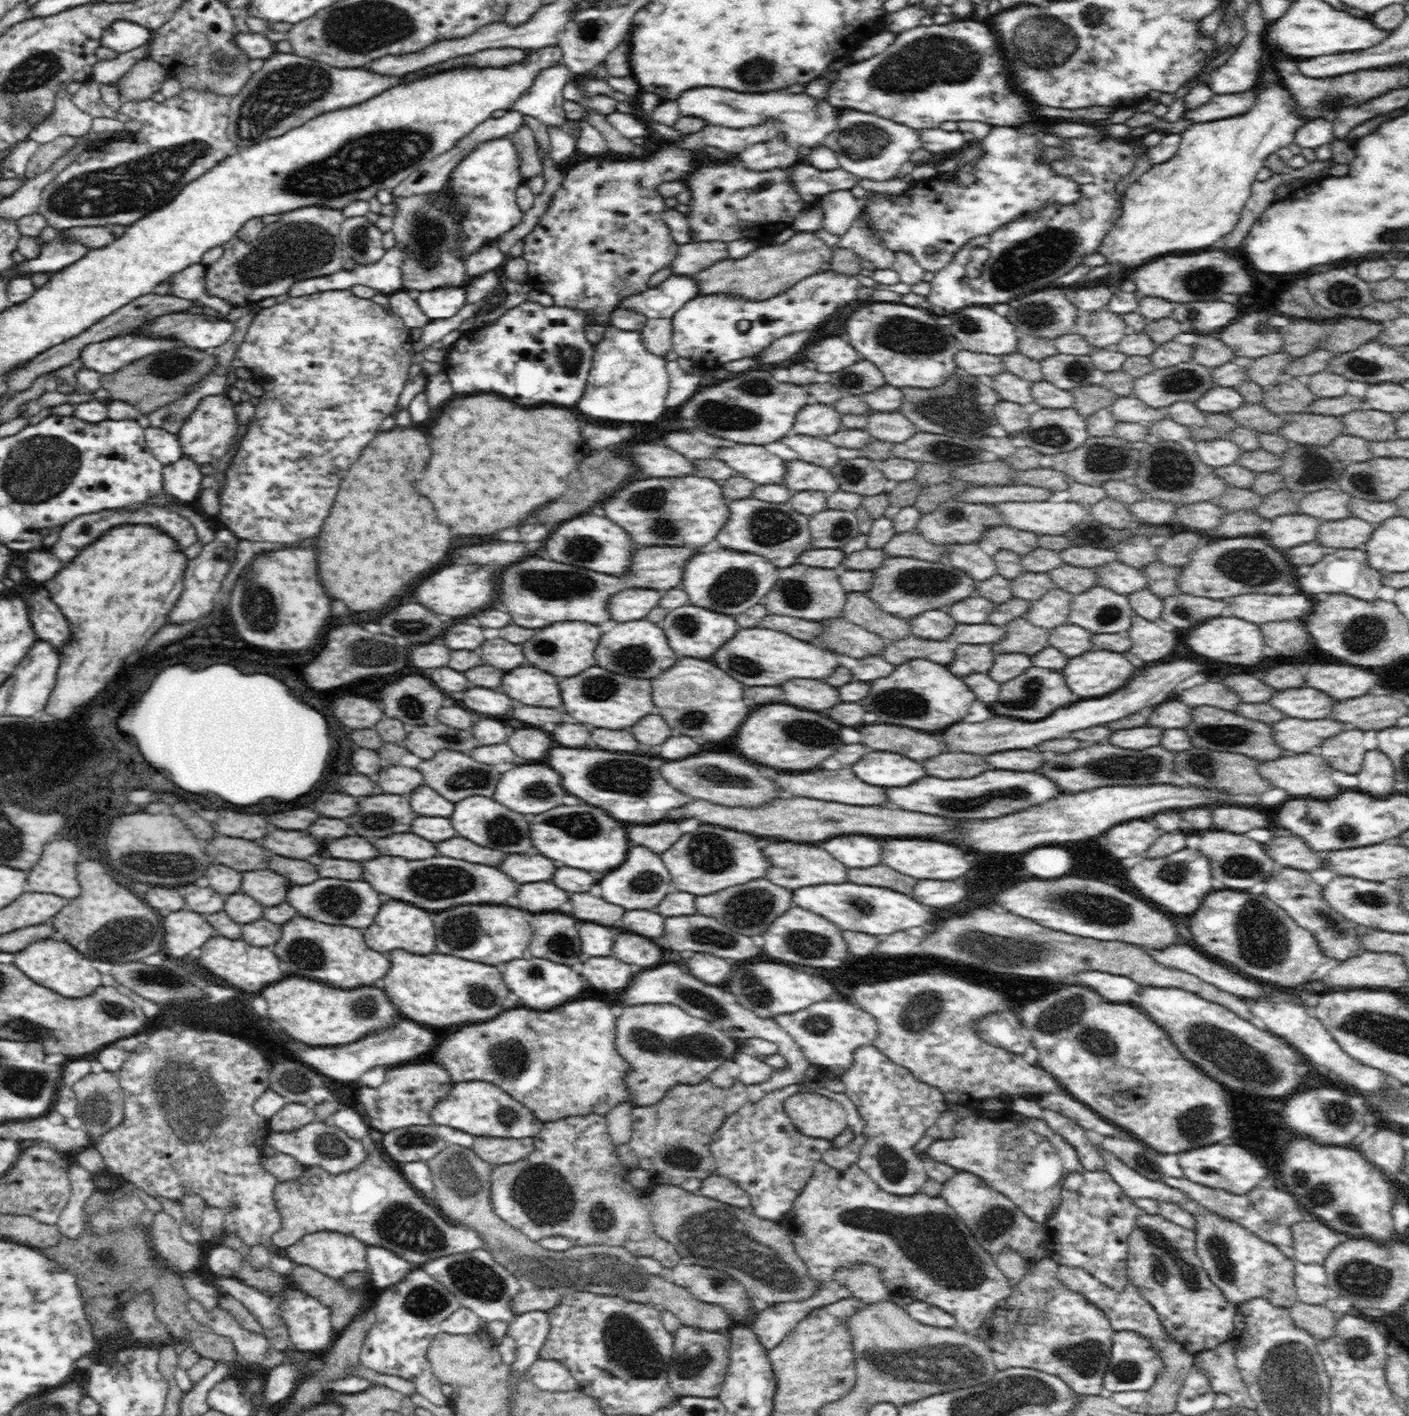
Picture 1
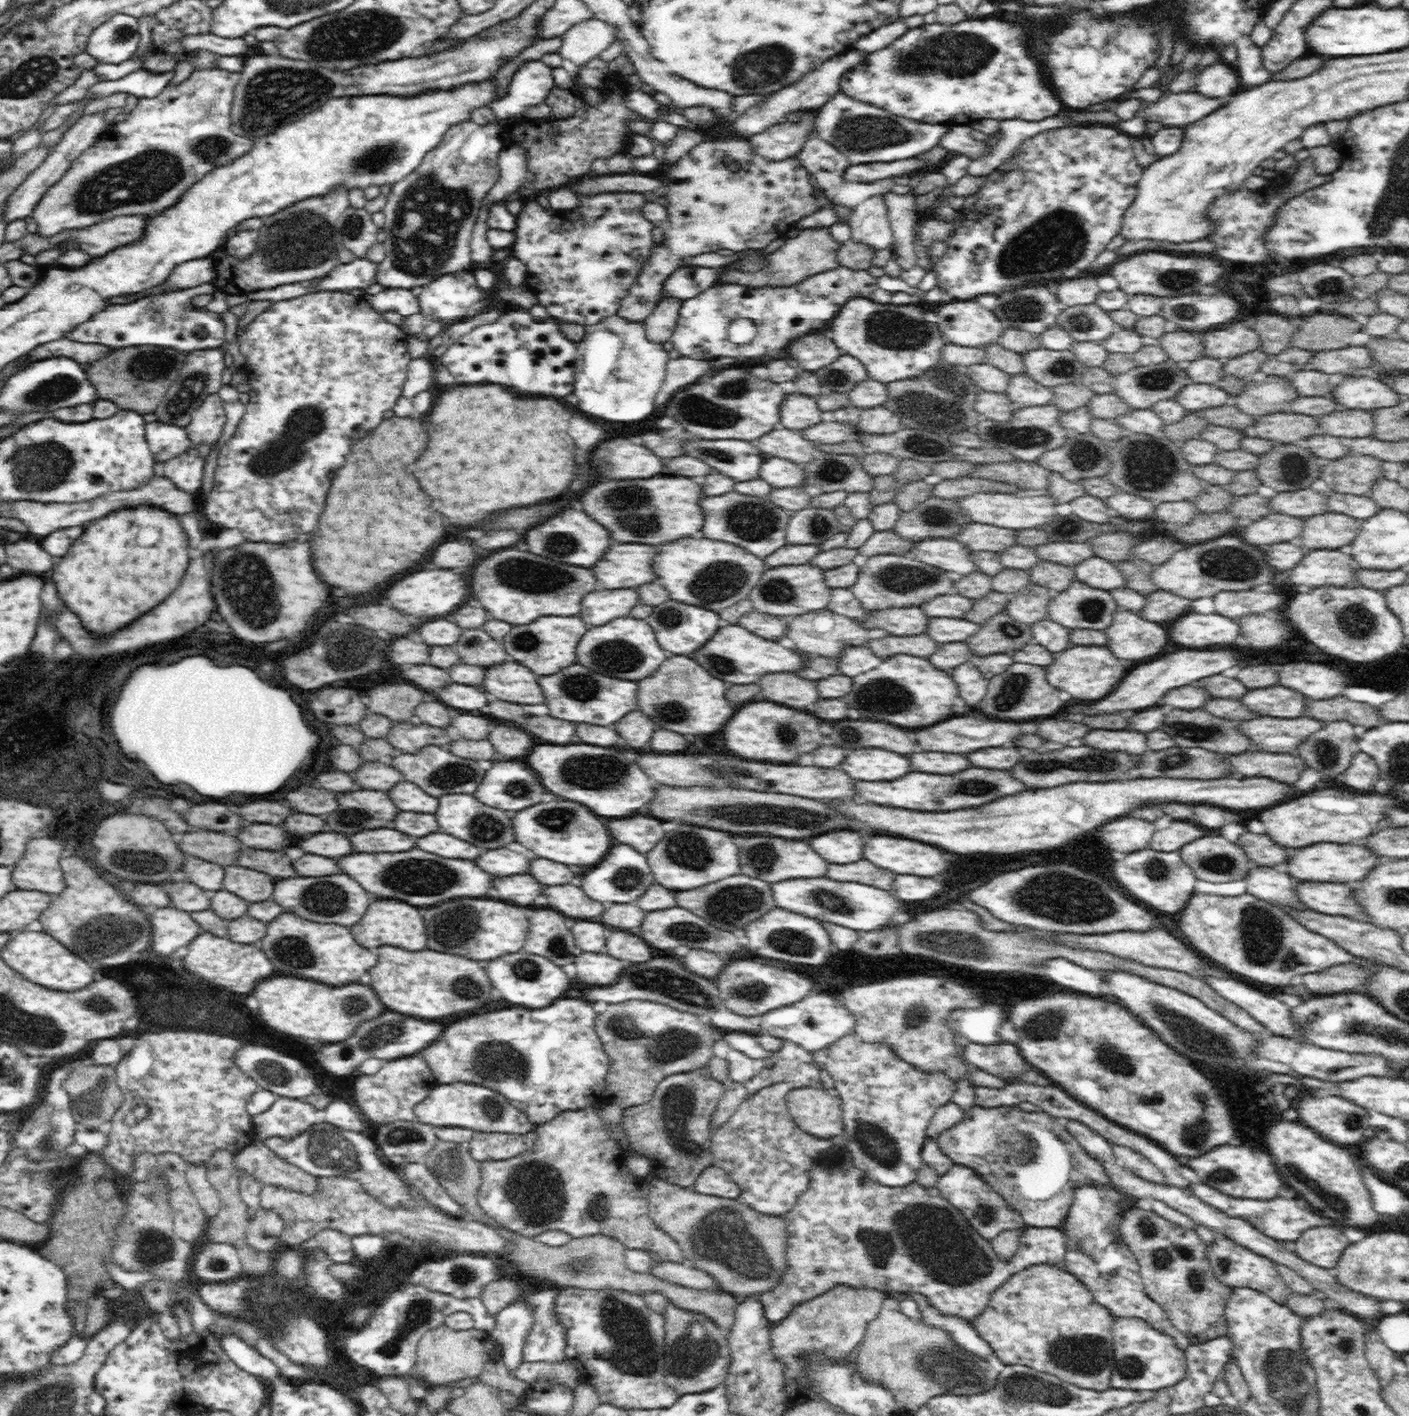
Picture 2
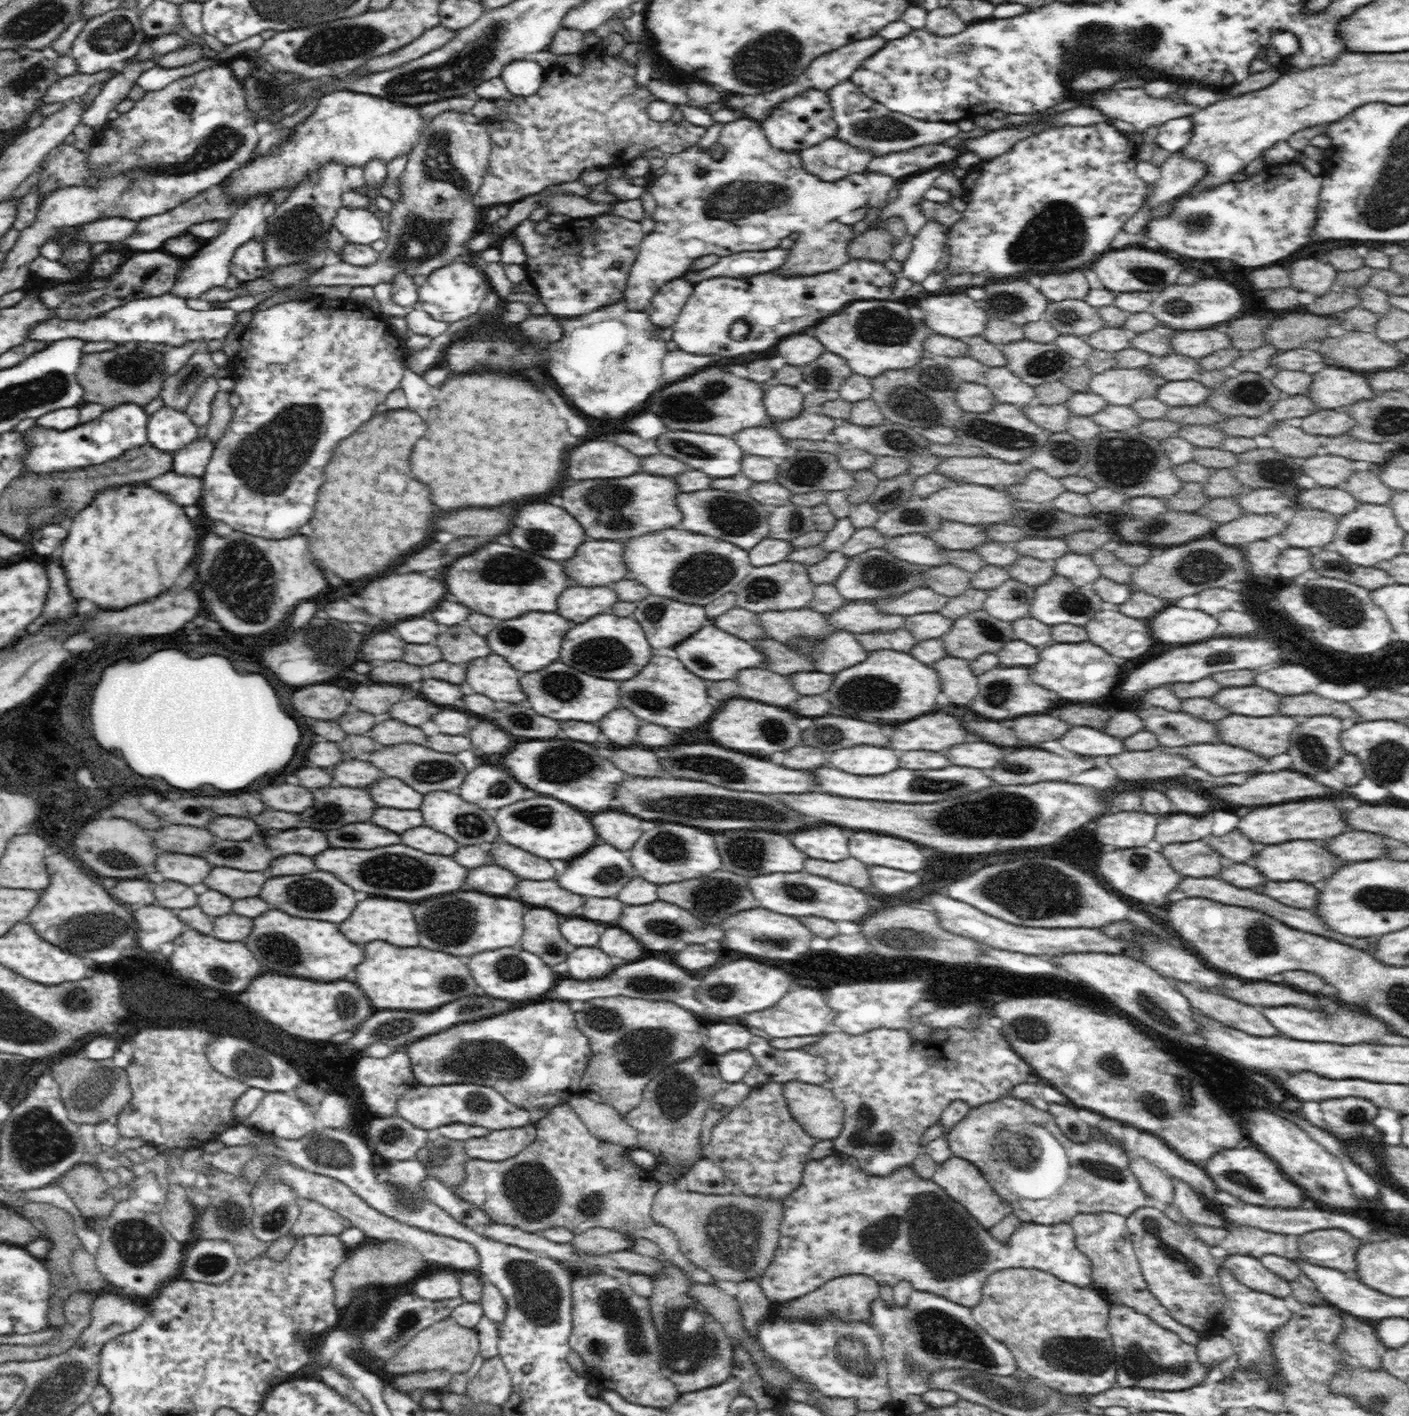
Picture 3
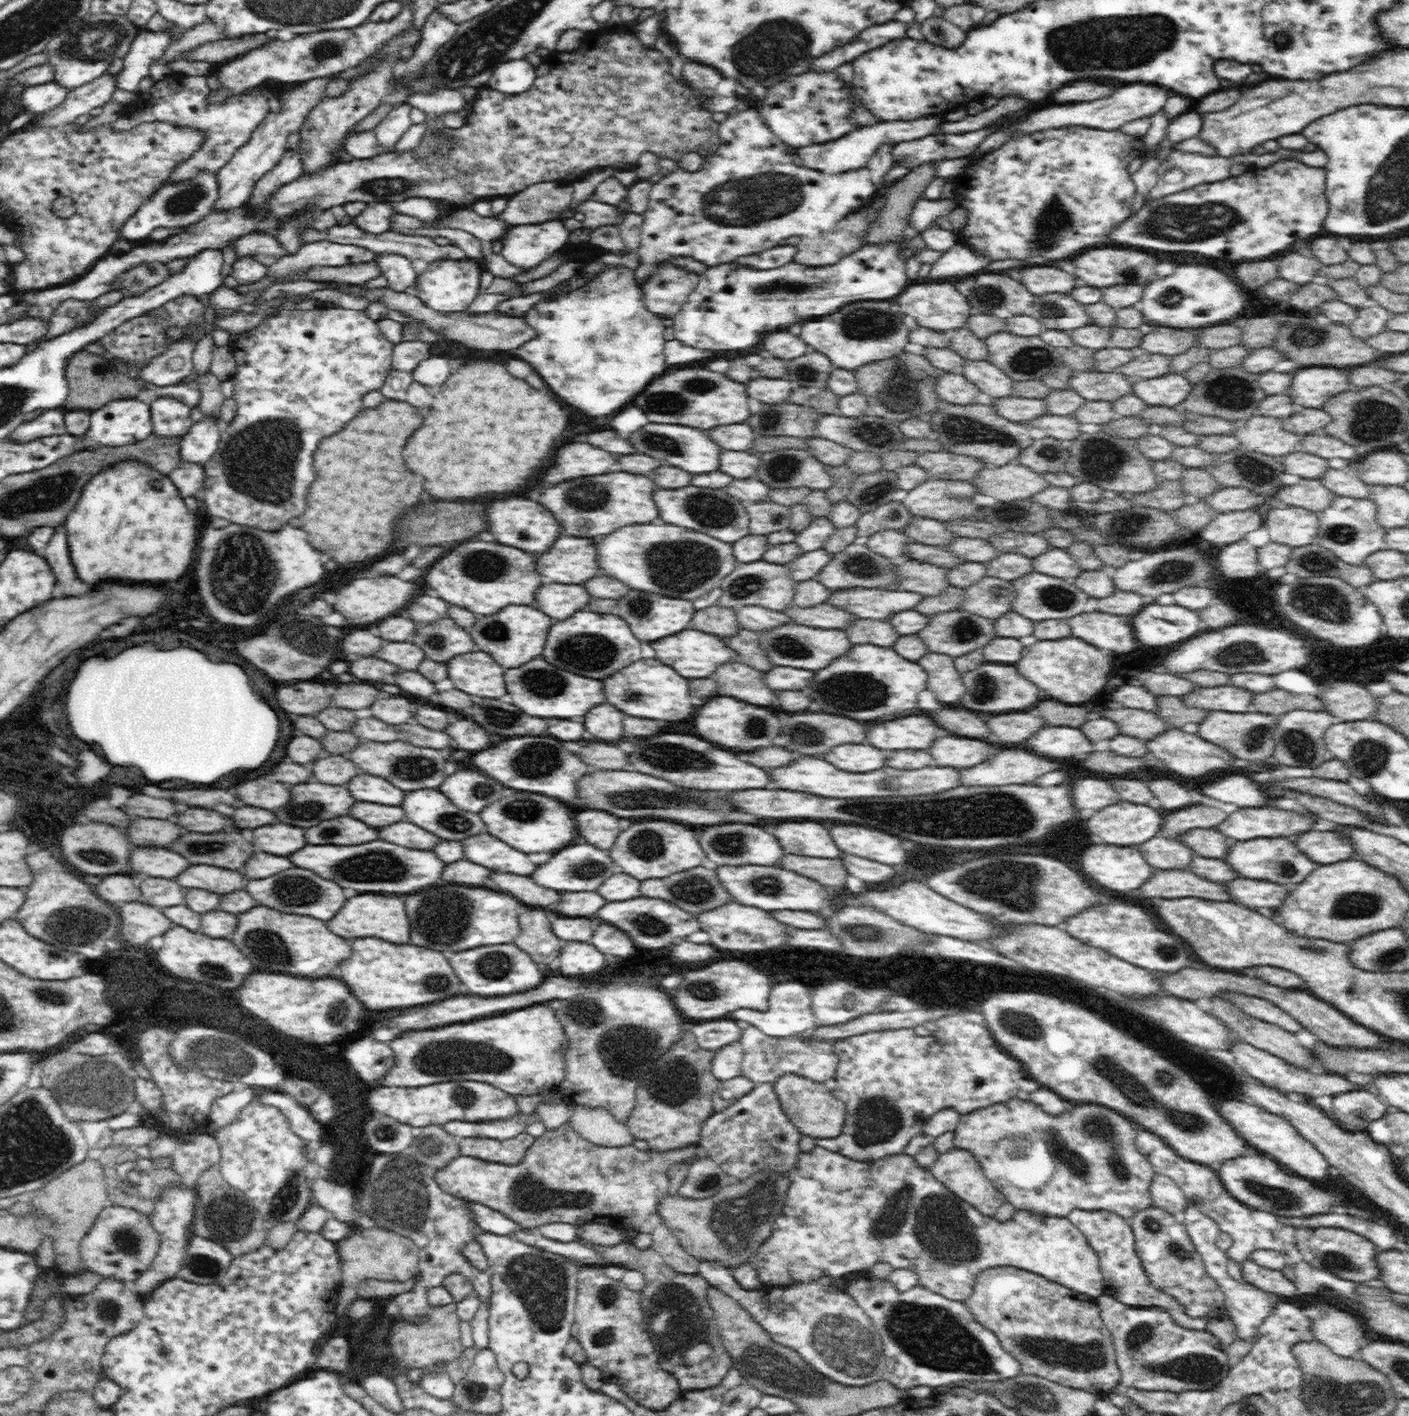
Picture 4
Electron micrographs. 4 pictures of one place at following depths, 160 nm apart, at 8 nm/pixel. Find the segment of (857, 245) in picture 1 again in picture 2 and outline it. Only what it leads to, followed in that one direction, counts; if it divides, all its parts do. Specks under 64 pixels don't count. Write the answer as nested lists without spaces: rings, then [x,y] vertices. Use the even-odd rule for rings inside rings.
[[[881,195],[870,201],[858,203],[849,220],[850,240],[870,246],[874,252],[888,250],[893,244],[893,230]]]

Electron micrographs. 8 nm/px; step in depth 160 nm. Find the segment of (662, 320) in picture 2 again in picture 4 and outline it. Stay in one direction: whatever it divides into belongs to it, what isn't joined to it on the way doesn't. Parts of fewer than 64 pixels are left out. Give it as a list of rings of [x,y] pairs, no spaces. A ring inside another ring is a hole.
[[[663,263],[642,284],[644,304],[650,312],[671,318],[680,312],[687,296],[696,288],[700,276],[672,263]]]

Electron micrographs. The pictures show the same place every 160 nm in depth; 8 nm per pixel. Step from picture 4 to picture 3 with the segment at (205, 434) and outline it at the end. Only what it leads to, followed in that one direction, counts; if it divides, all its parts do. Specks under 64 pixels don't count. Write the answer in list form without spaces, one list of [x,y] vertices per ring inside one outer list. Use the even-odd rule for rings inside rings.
[[[198,437],[194,442],[187,444],[187,447],[173,454],[172,472],[176,472],[180,477],[201,480],[210,463],[213,450],[214,446],[207,437]]]

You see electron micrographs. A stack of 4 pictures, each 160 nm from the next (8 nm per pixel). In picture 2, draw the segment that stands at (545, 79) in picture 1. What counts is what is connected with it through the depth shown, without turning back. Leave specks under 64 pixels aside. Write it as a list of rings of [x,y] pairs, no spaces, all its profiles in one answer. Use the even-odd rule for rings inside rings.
[[[540,61],[524,62],[507,86],[507,92],[488,105],[499,119],[519,120],[524,112],[547,104],[552,88],[556,87],[552,67]]]

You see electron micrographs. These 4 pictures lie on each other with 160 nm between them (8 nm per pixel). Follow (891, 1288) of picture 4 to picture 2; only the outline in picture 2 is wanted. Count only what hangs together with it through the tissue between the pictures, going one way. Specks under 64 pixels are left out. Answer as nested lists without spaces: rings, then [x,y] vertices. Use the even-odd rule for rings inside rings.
[[[924,1296],[918,1298],[918,1305],[920,1305],[922,1315],[924,1315],[929,1325],[947,1329],[951,1333],[952,1339],[956,1339],[956,1343],[960,1343],[960,1347],[967,1348],[970,1352],[975,1352],[982,1359],[988,1359],[990,1362],[995,1361],[991,1354],[991,1348],[979,1337],[968,1319],[962,1320],[954,1316],[941,1315],[934,1308],[928,1308]]]

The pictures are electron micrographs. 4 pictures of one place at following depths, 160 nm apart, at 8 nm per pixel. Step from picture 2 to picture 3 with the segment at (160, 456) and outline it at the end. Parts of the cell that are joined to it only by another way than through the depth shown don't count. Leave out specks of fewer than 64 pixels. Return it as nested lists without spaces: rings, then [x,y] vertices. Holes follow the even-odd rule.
[[[163,406],[147,422],[148,443],[157,451],[172,455],[198,438],[198,427],[187,413]]]

